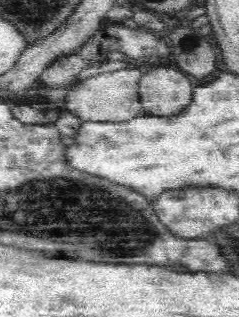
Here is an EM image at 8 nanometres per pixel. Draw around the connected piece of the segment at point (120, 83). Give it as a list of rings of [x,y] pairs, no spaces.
[[[132,63],[127,68],[101,73],[79,81],[70,88],[63,106],[78,116],[82,121],[98,120],[100,122],[122,122],[143,115],[139,99],[139,82],[142,70]]]

